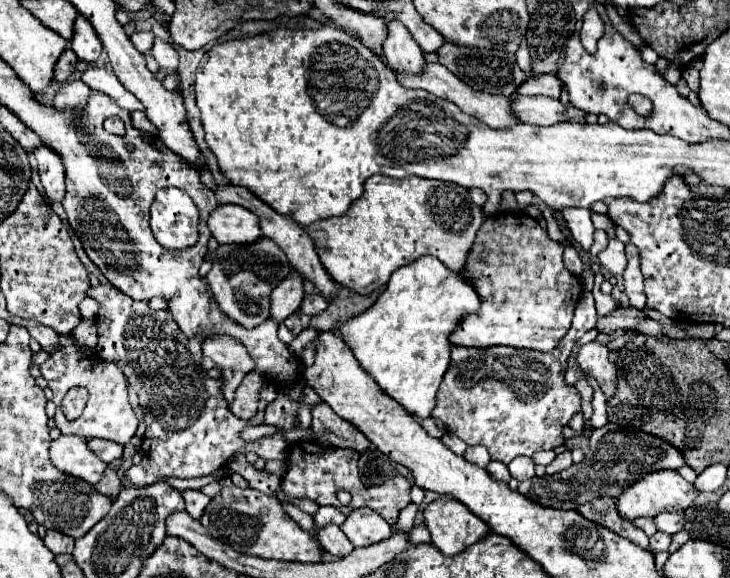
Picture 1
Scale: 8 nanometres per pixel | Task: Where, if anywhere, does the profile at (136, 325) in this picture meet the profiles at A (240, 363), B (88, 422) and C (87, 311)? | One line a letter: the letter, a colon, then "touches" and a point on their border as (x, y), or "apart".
A: touches (222, 391)
B: touches (114, 363)
C: touches (95, 302)

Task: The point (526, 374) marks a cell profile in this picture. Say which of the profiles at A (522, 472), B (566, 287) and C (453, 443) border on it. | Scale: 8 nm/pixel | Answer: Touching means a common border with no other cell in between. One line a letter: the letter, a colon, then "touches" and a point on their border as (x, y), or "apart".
A: touches (519, 455)
B: touches (538, 349)
C: touches (458, 438)

